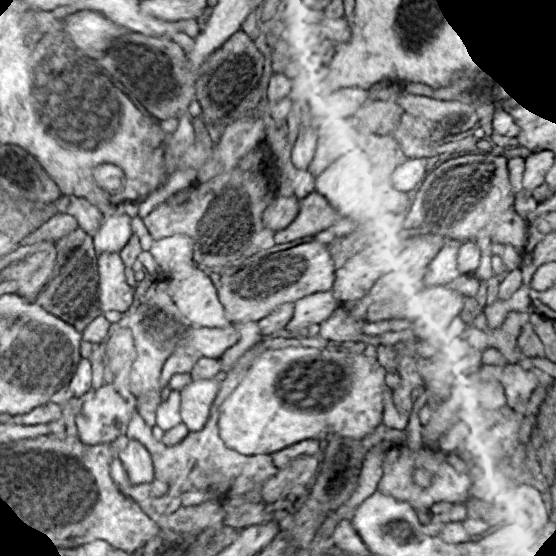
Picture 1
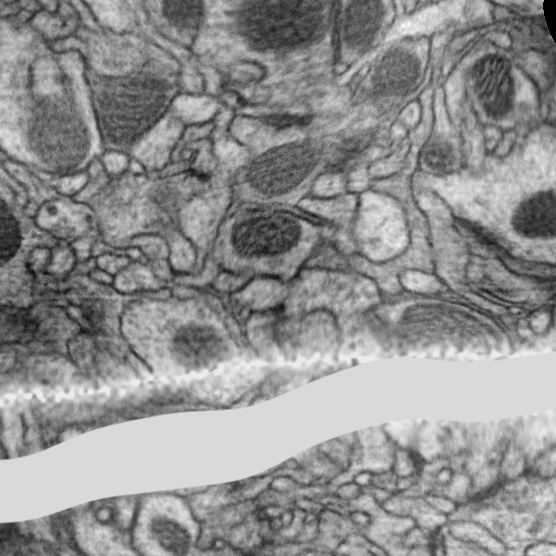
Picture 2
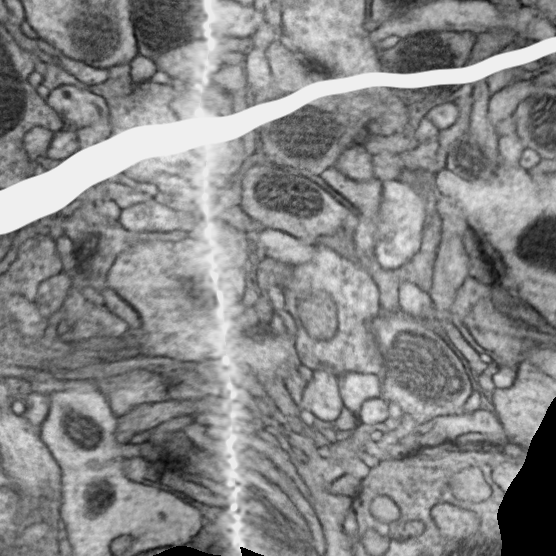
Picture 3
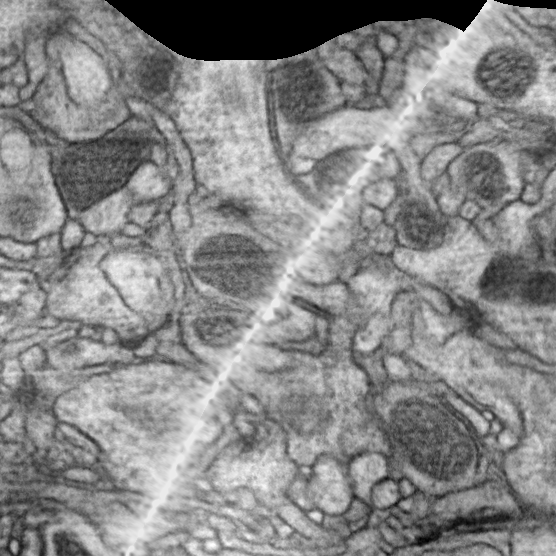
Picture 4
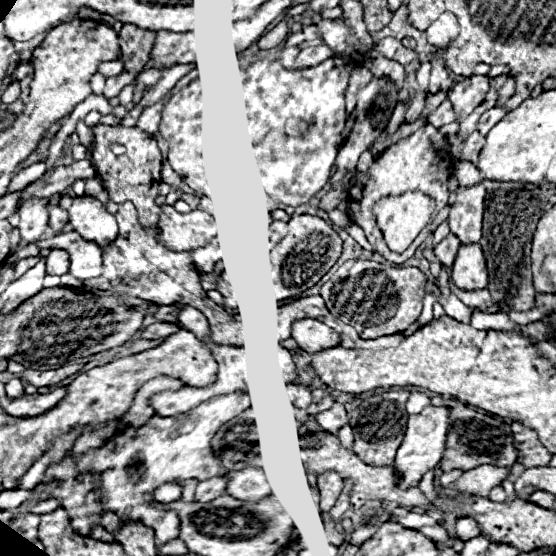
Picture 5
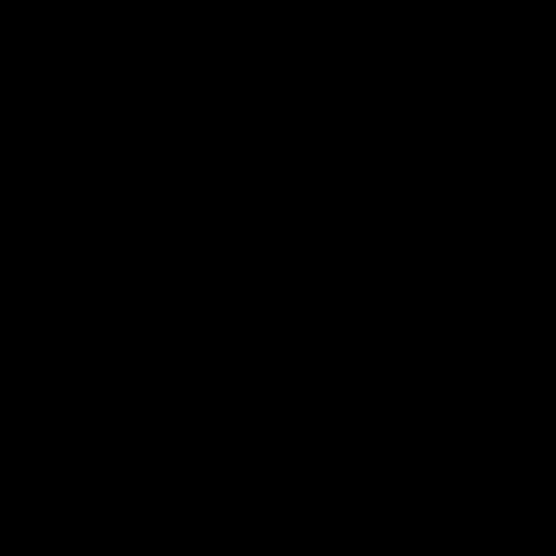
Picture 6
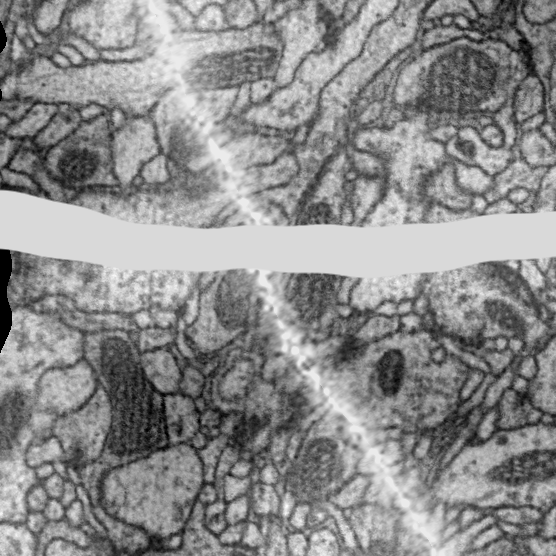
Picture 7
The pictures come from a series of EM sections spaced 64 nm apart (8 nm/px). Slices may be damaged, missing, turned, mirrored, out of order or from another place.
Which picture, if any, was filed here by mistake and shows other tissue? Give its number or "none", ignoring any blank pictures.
none

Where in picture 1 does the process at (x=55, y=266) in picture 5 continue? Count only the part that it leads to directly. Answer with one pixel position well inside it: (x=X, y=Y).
(x=469, y=256)

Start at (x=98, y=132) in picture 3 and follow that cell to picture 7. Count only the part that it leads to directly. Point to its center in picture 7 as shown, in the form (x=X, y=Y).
(x=234, y=486)

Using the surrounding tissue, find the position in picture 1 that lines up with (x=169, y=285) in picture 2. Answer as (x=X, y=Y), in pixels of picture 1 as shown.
(x=226, y=371)

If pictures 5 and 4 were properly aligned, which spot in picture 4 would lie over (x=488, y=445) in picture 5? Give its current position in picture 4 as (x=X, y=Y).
(x=299, y=77)

